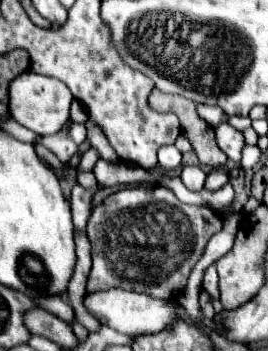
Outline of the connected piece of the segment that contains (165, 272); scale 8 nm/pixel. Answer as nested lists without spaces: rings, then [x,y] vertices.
[[[128,187],[104,199],[104,203],[92,209],[88,219],[88,239],[92,243],[92,273],[88,275],[86,291],[102,291],[108,287],[122,287],[126,291],[146,293],[158,299],[176,297],[194,269],[194,265],[204,255],[204,249],[212,235],[220,233],[224,219],[206,205],[186,205],[168,187]]]

